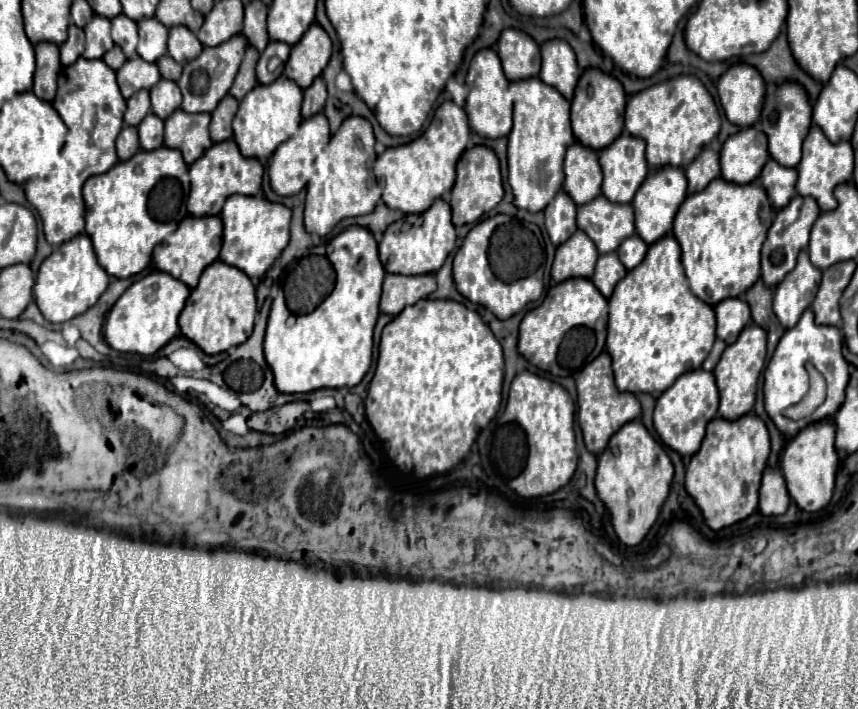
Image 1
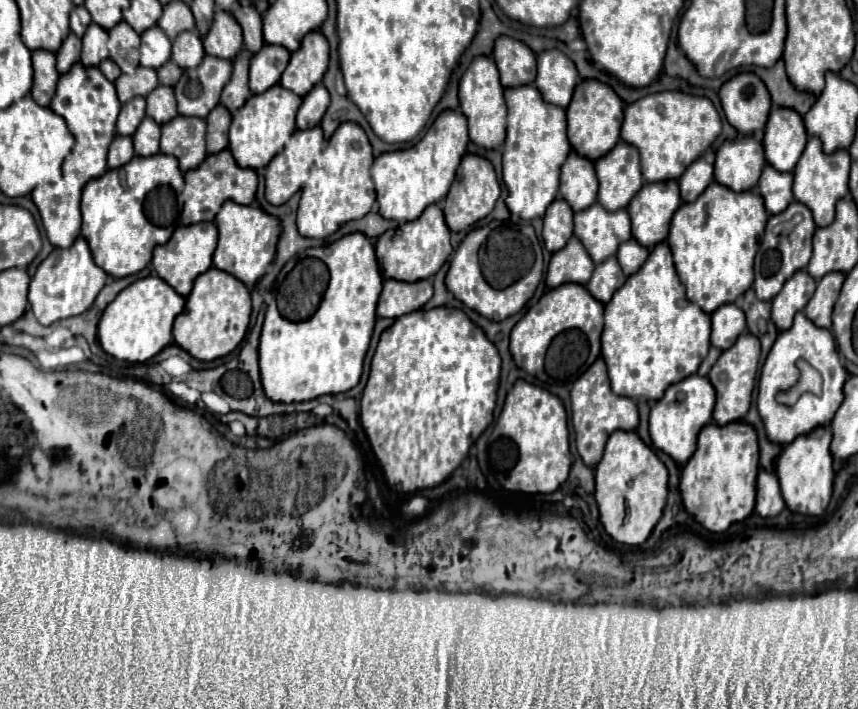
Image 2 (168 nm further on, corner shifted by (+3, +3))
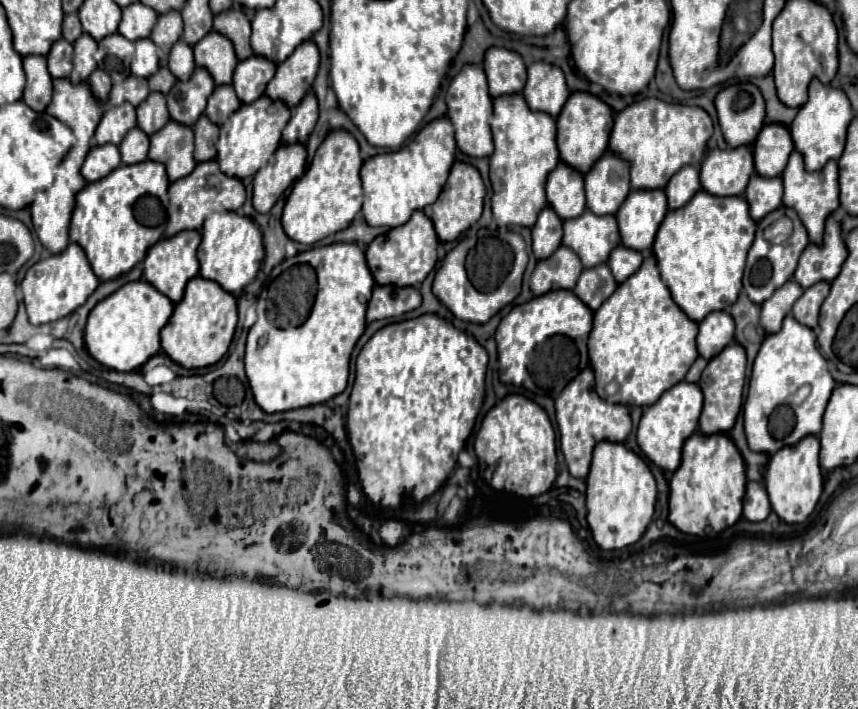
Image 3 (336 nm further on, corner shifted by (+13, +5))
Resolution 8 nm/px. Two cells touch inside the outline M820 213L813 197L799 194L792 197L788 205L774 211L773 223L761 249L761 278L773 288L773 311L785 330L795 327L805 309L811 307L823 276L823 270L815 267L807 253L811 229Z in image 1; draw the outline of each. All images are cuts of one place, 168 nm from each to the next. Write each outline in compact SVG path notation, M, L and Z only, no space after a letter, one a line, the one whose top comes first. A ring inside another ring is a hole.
M799 194L792 197L788 205L774 211L773 223L761 249L761 278L765 285L773 288L794 269L799 252L808 248L811 229L820 213L821 209L816 199Z
M801 250L794 269L773 287L773 311L785 330L795 327L805 309L811 307L822 276L823 270L810 261L807 250Z

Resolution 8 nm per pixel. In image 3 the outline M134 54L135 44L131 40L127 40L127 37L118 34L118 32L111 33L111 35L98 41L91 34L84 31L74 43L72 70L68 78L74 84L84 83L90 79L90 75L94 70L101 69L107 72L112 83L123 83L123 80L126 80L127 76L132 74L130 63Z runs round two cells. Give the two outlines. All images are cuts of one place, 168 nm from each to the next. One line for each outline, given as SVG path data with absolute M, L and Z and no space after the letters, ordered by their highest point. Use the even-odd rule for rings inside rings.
M83 32L74 43L72 70L68 78L74 84L84 83L90 79L91 73L98 69L95 54L98 49L98 40L91 34Z
M115 32L98 41L94 57L98 69L107 72L112 83L123 83L132 74L130 63L134 54L135 44Z

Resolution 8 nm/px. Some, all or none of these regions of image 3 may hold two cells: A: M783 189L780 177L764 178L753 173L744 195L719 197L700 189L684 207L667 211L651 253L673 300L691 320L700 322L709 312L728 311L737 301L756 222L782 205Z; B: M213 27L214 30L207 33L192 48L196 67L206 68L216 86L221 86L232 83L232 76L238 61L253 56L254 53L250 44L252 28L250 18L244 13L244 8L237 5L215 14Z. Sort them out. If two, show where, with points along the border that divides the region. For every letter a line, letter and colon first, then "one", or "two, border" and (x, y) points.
A: two, border (744, 195), (743, 197), (748, 204), (749, 215), (755, 223)
B: two, border (214, 30), (222, 33), (231, 42), (238, 60)

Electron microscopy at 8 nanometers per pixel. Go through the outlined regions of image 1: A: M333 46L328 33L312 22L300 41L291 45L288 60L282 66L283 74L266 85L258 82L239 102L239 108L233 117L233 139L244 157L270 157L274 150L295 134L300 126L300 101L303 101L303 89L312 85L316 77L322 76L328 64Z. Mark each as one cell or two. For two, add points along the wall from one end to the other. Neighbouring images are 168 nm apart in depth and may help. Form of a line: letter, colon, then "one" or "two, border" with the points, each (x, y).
A: two, border (282, 74), (290, 77), (302, 89)

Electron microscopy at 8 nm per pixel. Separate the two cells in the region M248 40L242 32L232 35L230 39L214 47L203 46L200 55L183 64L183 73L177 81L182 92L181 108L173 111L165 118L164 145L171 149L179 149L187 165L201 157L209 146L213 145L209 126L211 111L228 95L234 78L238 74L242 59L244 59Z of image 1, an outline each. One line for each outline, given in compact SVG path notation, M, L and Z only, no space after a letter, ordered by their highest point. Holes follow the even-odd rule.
M240 32L220 45L203 46L198 57L183 64L183 73L177 81L183 97L181 108L187 113L211 113L221 99L229 94L244 59L246 48L248 48L248 40Z
M182 108L165 118L164 145L179 149L187 165L201 157L213 145L209 126L211 113L187 113Z

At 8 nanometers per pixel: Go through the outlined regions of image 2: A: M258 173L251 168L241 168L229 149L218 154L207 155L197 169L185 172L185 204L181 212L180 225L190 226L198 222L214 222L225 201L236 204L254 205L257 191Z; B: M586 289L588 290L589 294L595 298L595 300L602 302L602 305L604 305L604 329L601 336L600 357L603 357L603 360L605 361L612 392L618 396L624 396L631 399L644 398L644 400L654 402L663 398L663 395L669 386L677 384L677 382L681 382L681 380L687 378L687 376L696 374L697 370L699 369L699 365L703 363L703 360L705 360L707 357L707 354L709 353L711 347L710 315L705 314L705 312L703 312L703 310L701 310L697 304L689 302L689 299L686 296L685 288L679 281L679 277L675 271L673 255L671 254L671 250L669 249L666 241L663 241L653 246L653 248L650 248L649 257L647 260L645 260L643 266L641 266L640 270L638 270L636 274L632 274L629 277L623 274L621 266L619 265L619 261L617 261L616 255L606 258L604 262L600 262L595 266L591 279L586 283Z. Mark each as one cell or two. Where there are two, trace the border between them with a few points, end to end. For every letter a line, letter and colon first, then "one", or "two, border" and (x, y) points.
A: one
B: two, border (627, 277), (615, 292), (604, 305)

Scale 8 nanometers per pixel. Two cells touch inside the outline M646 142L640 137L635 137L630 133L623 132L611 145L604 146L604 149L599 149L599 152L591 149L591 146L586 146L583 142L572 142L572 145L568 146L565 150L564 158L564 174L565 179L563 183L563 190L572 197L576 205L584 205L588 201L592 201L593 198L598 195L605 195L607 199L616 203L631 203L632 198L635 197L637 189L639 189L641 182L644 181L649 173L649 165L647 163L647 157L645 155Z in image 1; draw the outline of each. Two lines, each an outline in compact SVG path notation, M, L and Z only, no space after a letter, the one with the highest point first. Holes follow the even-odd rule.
M623 132L611 145L599 149L599 163L602 168L603 185L601 194L616 203L631 203L637 189L649 173L649 165L645 155L646 142L640 137Z
M577 140L565 150L563 166L563 190L572 197L577 206L601 195L603 174L599 152Z

